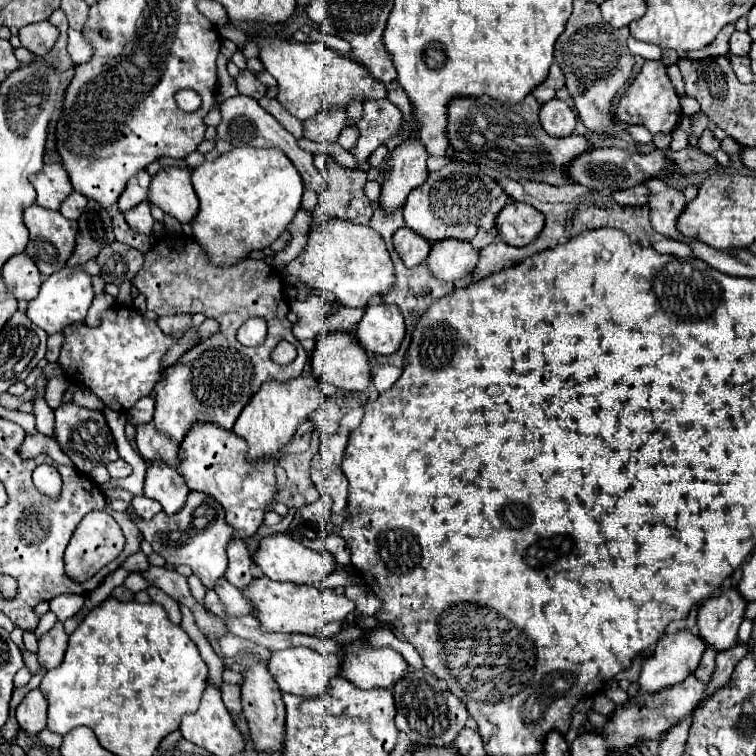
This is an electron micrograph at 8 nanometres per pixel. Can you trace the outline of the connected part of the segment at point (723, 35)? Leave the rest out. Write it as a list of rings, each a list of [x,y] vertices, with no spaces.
[[[726,24],[720,34],[716,36],[716,40],[712,44],[708,44],[708,48],[700,48],[700,50],[692,50],[688,52],[686,56],[692,58],[692,60],[700,60],[700,58],[706,58],[706,56],[726,56],[728,50],[730,50],[730,36],[734,34],[736,26],[734,24]]]

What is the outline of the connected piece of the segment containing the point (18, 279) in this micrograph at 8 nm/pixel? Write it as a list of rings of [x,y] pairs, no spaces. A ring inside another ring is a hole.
[[[24,252],[18,256],[12,256],[12,260],[4,264],[2,278],[8,292],[12,292],[16,300],[26,300],[26,302],[36,298],[42,282],[36,264]]]

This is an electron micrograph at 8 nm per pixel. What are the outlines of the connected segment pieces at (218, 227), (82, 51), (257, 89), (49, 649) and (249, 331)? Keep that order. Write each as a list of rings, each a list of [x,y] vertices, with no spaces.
[[[240,146],[232,148],[230,152],[220,154],[212,162],[204,162],[196,170],[192,170],[192,186],[200,198],[200,210],[192,220],[192,230],[196,242],[206,250],[212,264],[234,264],[250,250],[262,250],[270,246],[292,222],[296,210],[300,210],[304,184],[296,166],[284,156],[284,152],[276,146],[272,148],[252,148]]]
[[[72,28],[68,30],[68,36],[70,36],[70,40],[68,40],[68,54],[72,58],[72,64],[80,66],[92,56],[94,48],[84,40],[84,36],[80,32],[76,32]]]
[[[244,70],[236,78],[236,82],[238,82],[238,92],[244,94],[244,96],[250,96],[254,100],[260,100],[260,98],[266,96],[266,86],[250,70]]]
[[[58,620],[54,628],[42,634],[38,640],[38,662],[48,670],[60,666],[66,646],[68,646],[68,634],[64,630],[64,624]]]
[[[250,318],[250,320],[246,320],[246,322],[240,326],[236,338],[238,338],[238,342],[240,342],[242,346],[258,346],[258,344],[264,342],[264,338],[266,338],[266,322],[260,320],[260,318]]]

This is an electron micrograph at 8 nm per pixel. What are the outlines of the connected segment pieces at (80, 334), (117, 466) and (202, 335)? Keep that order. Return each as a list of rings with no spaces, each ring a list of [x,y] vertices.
[[[110,308],[98,328],[72,324],[64,328],[64,336],[66,342],[58,362],[64,366],[66,376],[90,388],[114,412],[128,412],[140,398],[152,394],[164,372],[162,360],[176,344],[176,338],[164,336],[154,320],[146,320],[134,308]]]
[[[122,458],[116,460],[116,462],[106,464],[106,468],[108,468],[108,472],[110,472],[112,478],[126,478],[126,476],[132,474],[132,466],[128,462],[124,462]]]
[[[206,318],[200,326],[198,326],[198,342],[206,340],[208,336],[214,336],[218,332],[218,322],[212,318]]]

